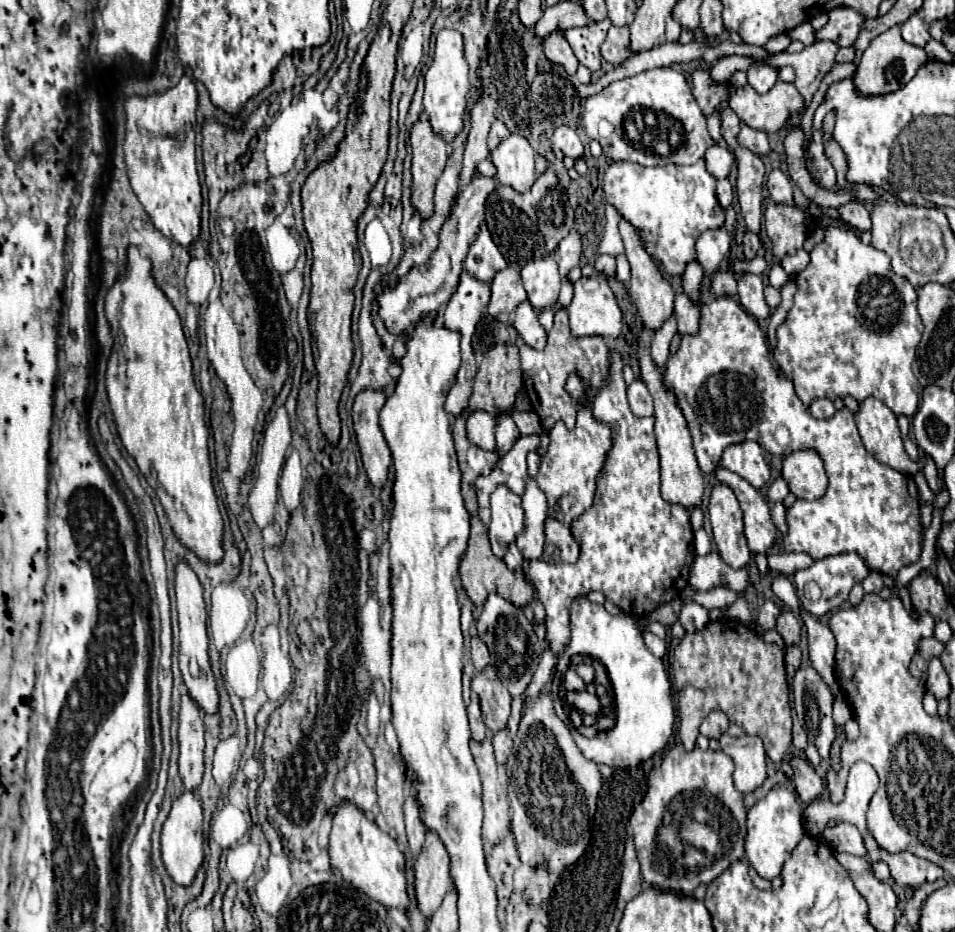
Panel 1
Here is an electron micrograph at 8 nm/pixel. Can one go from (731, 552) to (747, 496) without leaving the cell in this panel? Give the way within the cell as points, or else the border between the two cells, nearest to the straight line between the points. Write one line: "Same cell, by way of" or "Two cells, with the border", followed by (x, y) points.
Two cells, with the border (716, 481), (730, 486), (738, 499), (743, 512), (744, 536), (752, 554)

